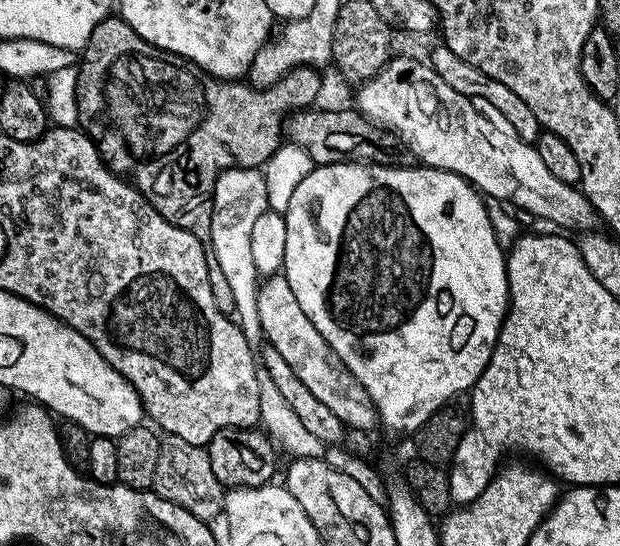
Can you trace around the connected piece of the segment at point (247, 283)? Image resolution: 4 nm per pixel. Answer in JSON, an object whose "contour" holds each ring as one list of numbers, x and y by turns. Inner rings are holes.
{"contour":[[228,168,216,178,212,189,210,203,212,214,210,216,210,250,221,267,222,274,228,279,230,290,233,291,235,304,235,317,243,337,254,361,255,373,258,381,259,414,263,429,279,444,284,451,288,450,295,459,323,459,328,452,327,445,318,441,314,434,295,416,294,410,286,403,286,398,278,391,274,378,270,377,270,370,266,368,264,353,264,331,261,318,258,316,257,290,259,288,259,272,254,266,251,257,250,237,251,229,259,215,269,211,271,189,267,177,257,168]]}

